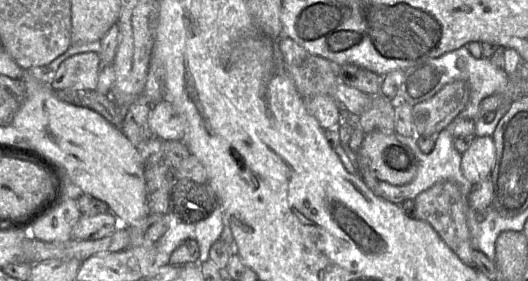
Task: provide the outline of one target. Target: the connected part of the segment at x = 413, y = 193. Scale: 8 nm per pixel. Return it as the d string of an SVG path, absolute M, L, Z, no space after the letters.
M455 122L450 123L435 136L435 146L432 152L420 154L419 152L412 151L417 159L418 169L411 182L399 186L392 185L385 181L379 182L381 197L400 205L406 200L414 200L418 194L443 180L454 180L460 187L462 197L468 198L472 186L468 183L469 181L464 177L461 171L462 154L459 153L454 146L455 138L452 135L454 126Z

